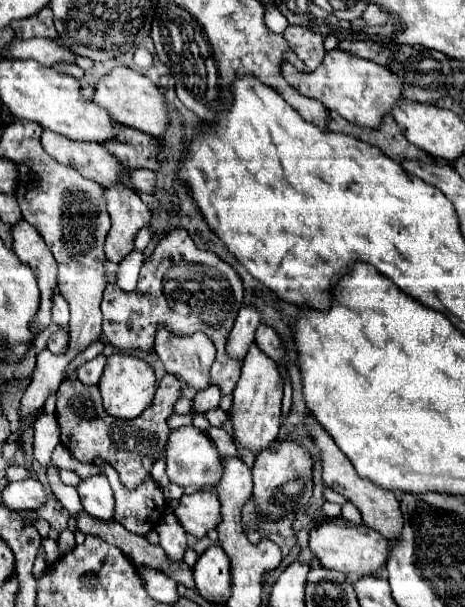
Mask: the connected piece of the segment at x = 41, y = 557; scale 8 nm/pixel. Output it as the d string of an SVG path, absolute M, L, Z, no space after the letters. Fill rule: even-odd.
M40 545L34 562L34 579L40 581L40 577L44 575L44 571L46 571L46 555L42 545Z

